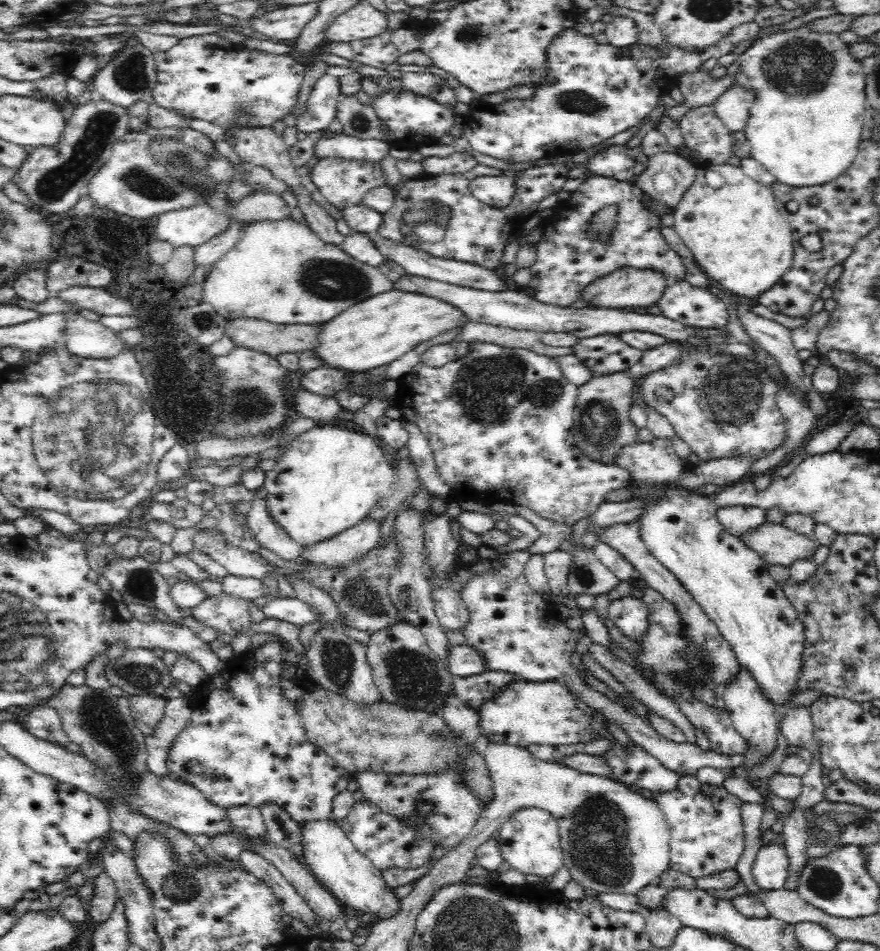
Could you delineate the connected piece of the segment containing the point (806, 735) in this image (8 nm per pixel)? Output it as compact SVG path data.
M799 706L790 710L780 724L780 731L790 746L805 747L812 742L813 721L808 707Z

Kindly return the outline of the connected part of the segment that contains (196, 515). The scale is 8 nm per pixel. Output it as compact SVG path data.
M177 498L170 504L150 500L148 509L151 518L156 522L165 522L177 529L196 526L204 516L201 507L188 502L186 498Z

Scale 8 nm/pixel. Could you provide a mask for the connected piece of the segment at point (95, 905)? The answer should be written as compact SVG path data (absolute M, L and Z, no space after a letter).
M102 872L92 883L92 887L94 887L94 898L88 904L90 908L88 908L87 917L90 922L100 926L114 912L117 901L116 885L106 872Z

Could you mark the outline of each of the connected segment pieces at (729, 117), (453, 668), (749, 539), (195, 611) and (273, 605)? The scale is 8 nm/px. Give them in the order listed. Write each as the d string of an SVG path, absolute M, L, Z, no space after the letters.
M736 85L722 92L710 105L714 106L714 113L726 125L726 130L733 133L744 131L754 102L756 95L752 89L744 89Z
M466 643L449 647L447 669L457 678L467 678L487 672L487 661L484 656Z
M764 523L738 538L756 551L764 562L786 567L792 566L797 560L813 558L819 547L810 536L790 530L783 524Z
M222 593L214 597L202 599L200 604L191 608L194 620L214 628L218 633L226 632L232 638L238 633L249 633L250 613L248 608L252 602L246 602L237 596L228 596Z
M273 595L268 598L268 602L260 607L266 619L284 620L296 626L310 624L317 620L316 613L298 597L286 597Z

